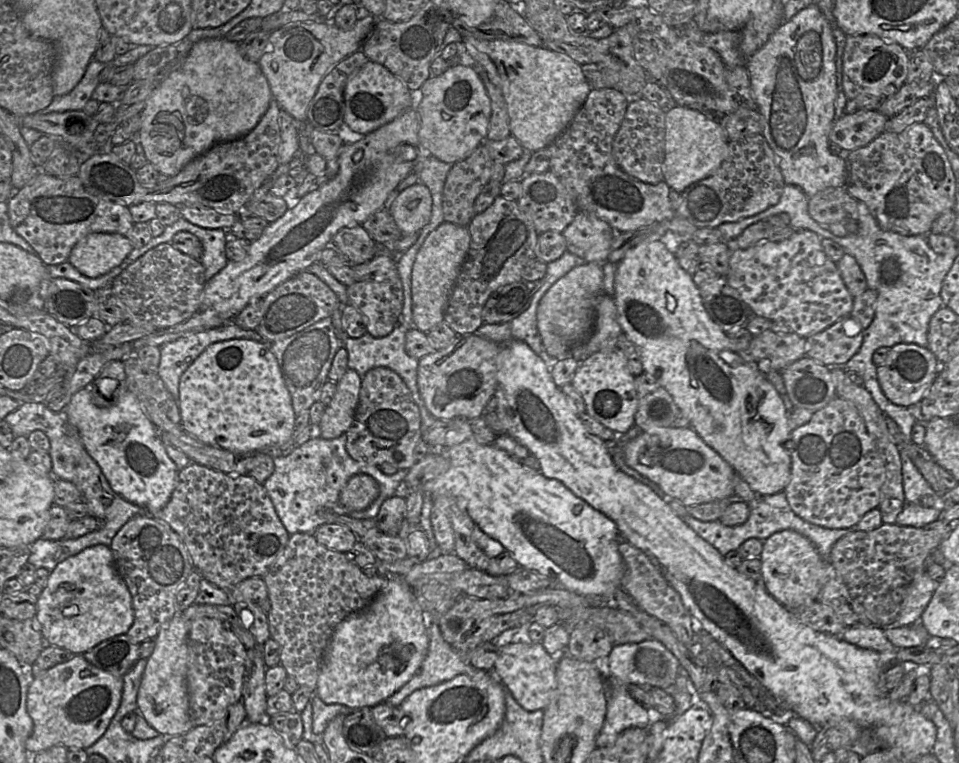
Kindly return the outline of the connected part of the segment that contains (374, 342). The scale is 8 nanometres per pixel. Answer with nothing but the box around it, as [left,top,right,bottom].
[344,236,434,433]

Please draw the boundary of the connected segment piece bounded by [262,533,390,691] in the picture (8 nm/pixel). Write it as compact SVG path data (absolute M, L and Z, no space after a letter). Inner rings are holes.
M306 533L290 535L283 552L262 577L271 604L267 614L270 638L281 648L280 665L285 669L288 677L292 677L299 686L316 691L323 656L335 628L349 615L364 609L387 584L388 577L390 575L387 574L366 576L362 568L347 554L330 550L319 544L314 535Z

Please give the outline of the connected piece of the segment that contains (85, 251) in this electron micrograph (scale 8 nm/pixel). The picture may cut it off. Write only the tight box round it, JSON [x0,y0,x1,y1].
[68,233,133,278]

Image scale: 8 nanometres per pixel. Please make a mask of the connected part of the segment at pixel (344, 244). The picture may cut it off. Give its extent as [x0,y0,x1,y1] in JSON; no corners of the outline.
[332,225,376,267]

